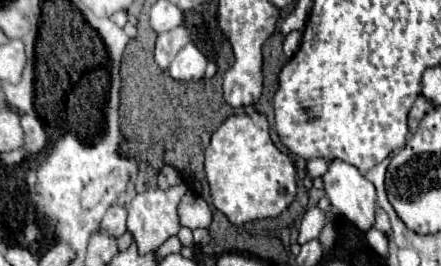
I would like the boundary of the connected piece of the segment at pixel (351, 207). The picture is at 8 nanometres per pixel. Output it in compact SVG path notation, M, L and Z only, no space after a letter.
M334 160L322 180L330 204L362 232L368 232L374 226L376 208L376 190L372 182L342 160Z

